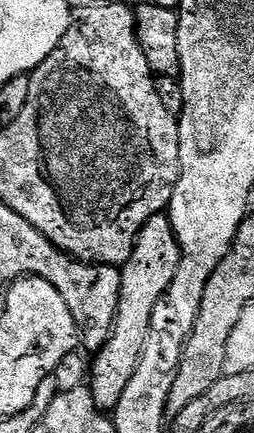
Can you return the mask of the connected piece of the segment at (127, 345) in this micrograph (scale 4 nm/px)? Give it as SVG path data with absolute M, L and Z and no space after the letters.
M170 214L149 217L149 221L145 221L137 237L129 261L121 268L123 273L121 297L109 341L105 341L103 348L94 352L89 363L89 386L93 393L93 401L100 411L114 412L117 401L121 401L125 393L125 385L129 385L133 373L137 373L139 358L145 349L145 341L149 337L153 309L169 289L182 256L183 254L179 252L179 242L175 239Z

